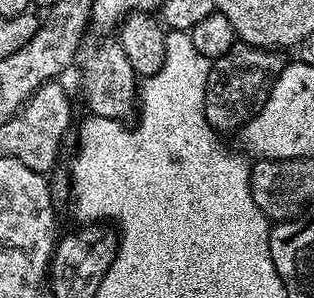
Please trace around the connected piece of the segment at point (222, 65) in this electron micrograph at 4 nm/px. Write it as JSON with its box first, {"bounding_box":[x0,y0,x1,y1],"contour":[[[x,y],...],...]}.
{"bounding_box":[206,41,288,132],"contour":[[[241,41],[235,42],[234,47],[224,57],[213,60],[206,82],[206,120],[215,132],[241,132],[242,127],[268,101],[268,93],[272,85],[280,77],[280,73],[288,62],[287,56],[278,49],[263,49],[250,47]]]}

